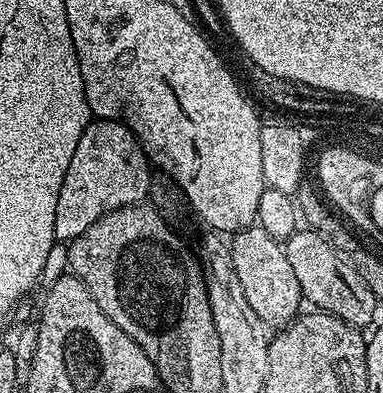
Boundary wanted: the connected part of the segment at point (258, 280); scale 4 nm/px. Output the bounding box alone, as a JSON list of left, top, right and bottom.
[228,225,302,329]

